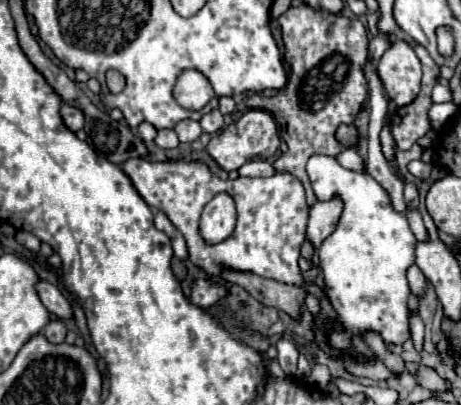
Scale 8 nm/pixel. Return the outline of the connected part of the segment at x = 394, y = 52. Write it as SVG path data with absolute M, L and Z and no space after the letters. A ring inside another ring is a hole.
M394 41L378 63L378 75L388 97L398 105L410 105L418 91L422 69L414 49L406 41Z

